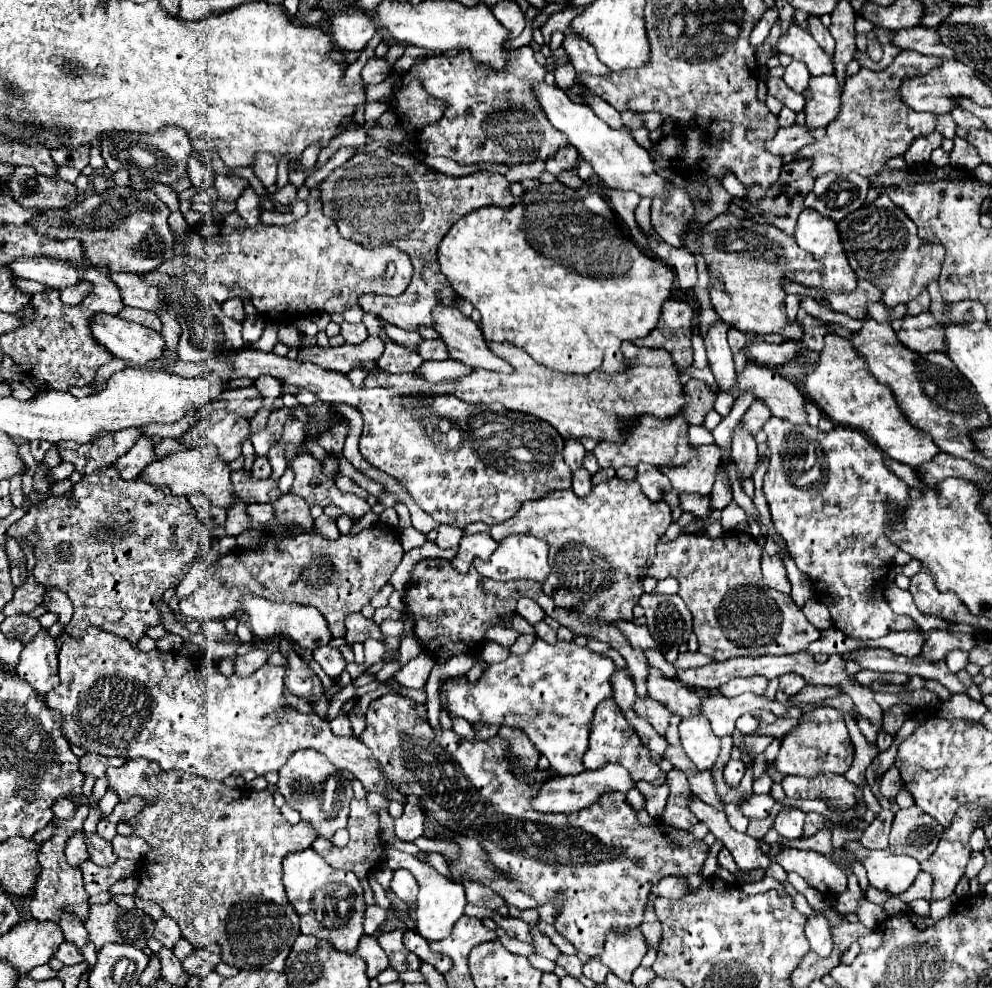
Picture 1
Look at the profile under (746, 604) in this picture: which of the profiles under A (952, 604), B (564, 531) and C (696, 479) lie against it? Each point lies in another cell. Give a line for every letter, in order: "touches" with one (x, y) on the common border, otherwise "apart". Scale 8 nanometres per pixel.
A: apart
B: touches (654, 556)
C: apart

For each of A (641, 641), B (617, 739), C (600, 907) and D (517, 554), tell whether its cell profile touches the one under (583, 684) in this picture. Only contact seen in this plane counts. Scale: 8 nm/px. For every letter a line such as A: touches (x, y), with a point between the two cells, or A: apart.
A: apart
B: touches (589, 729)
C: touches (554, 771)
D: apart

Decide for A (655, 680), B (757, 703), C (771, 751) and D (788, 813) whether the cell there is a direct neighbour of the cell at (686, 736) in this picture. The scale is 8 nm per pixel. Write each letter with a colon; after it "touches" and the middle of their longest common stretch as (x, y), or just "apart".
A: touches (692, 717)
B: touches (711, 726)
C: apart
D: apart

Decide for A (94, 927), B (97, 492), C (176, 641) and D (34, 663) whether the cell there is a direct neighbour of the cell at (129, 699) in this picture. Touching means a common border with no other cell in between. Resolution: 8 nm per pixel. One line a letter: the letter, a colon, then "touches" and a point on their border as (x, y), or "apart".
A: apart
B: touches (103, 630)
C: touches (166, 651)
D: touches (58, 674)

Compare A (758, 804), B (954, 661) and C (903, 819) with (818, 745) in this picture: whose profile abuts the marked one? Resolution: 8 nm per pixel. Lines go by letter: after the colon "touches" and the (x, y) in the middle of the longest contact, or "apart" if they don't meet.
A: apart
B: apart
C: apart

